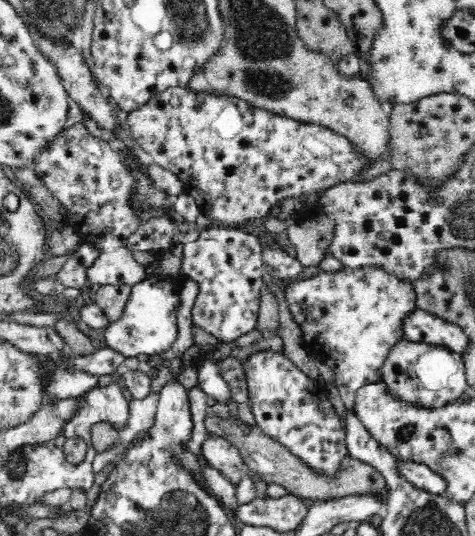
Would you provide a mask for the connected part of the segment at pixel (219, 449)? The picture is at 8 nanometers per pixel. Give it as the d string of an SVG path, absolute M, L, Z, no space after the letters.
M216 434L209 435L209 438L203 441L202 456L235 484L241 480L245 464L239 451L226 438Z

